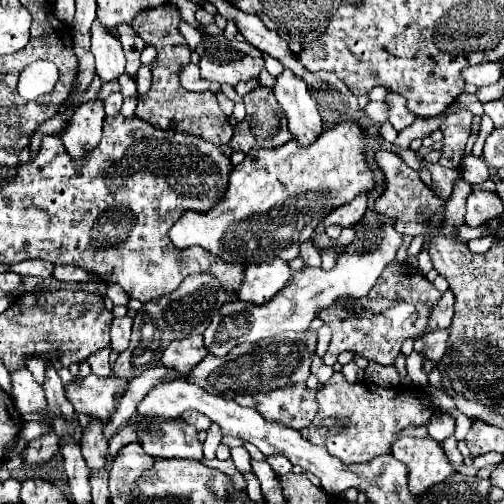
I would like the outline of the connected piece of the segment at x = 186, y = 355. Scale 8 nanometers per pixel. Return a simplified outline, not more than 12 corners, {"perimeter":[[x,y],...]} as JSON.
{"perimeter":[[200,334],[170,342],[160,362],[188,372],[204,358]]}

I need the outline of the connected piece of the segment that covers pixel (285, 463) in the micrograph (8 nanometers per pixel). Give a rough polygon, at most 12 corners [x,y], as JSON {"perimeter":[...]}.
{"perimeter":[[282,455],[266,457],[274,472],[285,475],[291,462]]}

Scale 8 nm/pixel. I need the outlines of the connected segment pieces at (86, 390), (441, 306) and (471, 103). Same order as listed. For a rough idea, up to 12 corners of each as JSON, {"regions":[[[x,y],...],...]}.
{"regions":[[[86,376],[64,386],[76,412],[108,418],[128,380]],[[444,292],[432,306],[426,332],[448,328],[454,294]],[[460,94],[458,110],[482,115],[482,102],[476,94]]]}

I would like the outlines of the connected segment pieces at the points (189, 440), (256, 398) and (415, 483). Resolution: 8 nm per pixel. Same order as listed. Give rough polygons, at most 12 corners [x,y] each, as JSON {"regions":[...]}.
{"regions":[[[132,418],[154,458],[202,460],[196,428],[182,418]],[[286,384],[236,394],[240,406],[294,430],[318,414],[316,390]],[[398,436],[392,456],[408,464],[416,494],[454,474],[430,436]]]}

